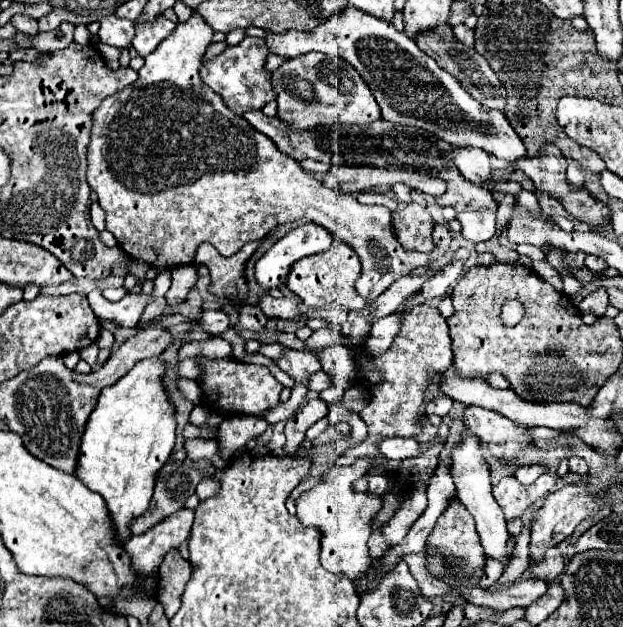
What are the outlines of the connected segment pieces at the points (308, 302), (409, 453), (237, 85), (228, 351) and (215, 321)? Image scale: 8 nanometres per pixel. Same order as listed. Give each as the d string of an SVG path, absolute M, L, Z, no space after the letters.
M330 249L324 253L316 253L312 257L302 257L302 261L296 261L290 269L290 277L286 277L286 287L296 293L306 307L318 309L332 301L352 309L360 311L366 307L366 301L356 293L354 283L362 273L360 261L342 261L342 257L332 257Z
M392 437L380 443L380 453L384 453L386 459L408 459L408 457L416 457L418 451L418 443L410 437Z
M246 37L242 43L226 47L212 61L202 61L200 77L208 87L212 87L222 97L228 109L232 109L236 115L242 115L246 109L262 109L268 101L276 99L274 87L270 83L270 73L264 69L266 57L268 57L266 43L262 39Z
M214 337L212 341L204 341L204 343L192 343L192 345L188 345L188 347L192 347L192 349L186 349L186 351L190 351L190 355L200 355L200 357L216 357L216 359L234 357L234 355L232 355L232 343L230 343L230 341L226 341L226 339L222 339L222 337Z
M218 309L218 311L202 311L202 321L198 325L212 335L220 335L230 327L230 321L228 315L222 309Z

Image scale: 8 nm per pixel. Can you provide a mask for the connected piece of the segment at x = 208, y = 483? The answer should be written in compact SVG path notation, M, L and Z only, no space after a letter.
M206 477L200 485L198 485L198 489L196 489L196 495L198 495L199 499L206 499L206 497L210 497L210 495L214 495L214 491L218 491L218 485L210 479L210 477Z

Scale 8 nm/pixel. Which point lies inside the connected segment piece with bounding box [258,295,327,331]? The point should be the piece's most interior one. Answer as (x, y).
(286, 309)

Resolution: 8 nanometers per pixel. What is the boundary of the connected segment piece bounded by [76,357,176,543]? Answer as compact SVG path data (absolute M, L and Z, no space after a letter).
M162 357L138 361L116 385L100 393L82 437L76 477L104 497L120 543L130 539L130 521L148 509L156 473L174 449L176 409L162 383L164 373L166 363Z

